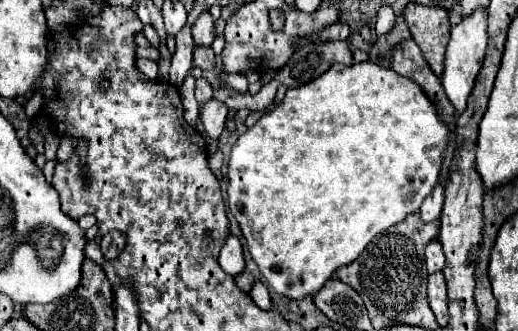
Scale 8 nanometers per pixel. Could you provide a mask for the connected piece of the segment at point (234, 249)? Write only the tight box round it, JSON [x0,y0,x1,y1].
[220,236,244,276]

